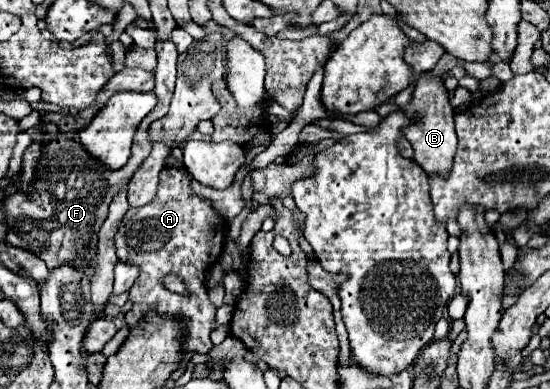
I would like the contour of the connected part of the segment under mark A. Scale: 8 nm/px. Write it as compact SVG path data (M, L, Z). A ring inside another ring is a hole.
M179 167L163 169L159 175L157 197L143 207L127 211L123 225L115 235L115 247L119 261L141 267L141 273L129 291L133 307L125 313L127 325L137 325L149 309L155 309L161 315L181 317L185 327L183 351L209 353L213 347L209 333L215 327L217 309L209 303L205 275L221 257L225 245L225 219L213 209L209 199L199 197L191 189L191 181L191 175ZM169 273L185 279L189 295L171 293L163 287L161 279Z

